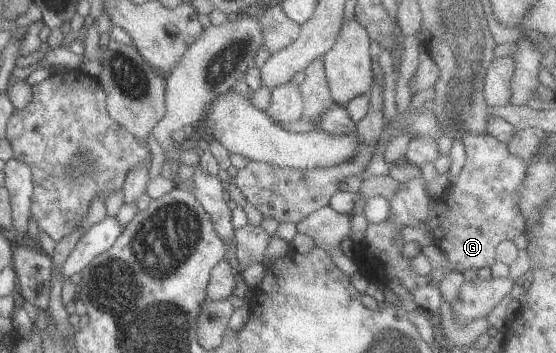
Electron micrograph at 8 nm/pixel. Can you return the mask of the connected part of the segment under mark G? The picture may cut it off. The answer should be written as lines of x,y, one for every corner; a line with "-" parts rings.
465,132
461,138
463,150
465,151
465,162
457,175
457,178
448,185
444,191
433,202
429,203
428,215
421,227
425,227
434,240
435,248
442,251
448,260
447,269
463,272
477,270
483,267
490,267
494,264
494,250
503,241
511,241
515,236
524,233
523,218
513,208
513,190
521,184
527,162
521,158
513,158
505,143
499,142
491,135
473,135

